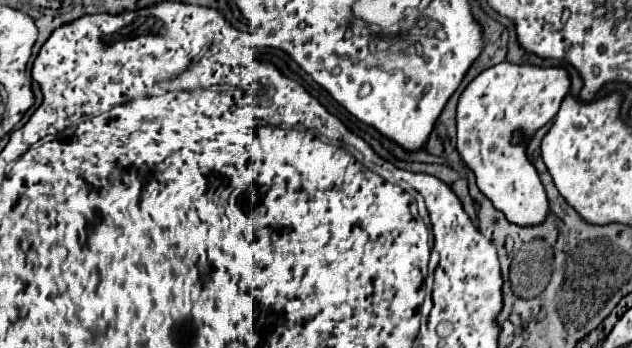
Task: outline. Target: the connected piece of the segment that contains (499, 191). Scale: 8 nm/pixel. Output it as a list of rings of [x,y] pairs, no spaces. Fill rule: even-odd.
[[[500,62],[496,66],[482,70],[460,94],[458,108],[456,108],[458,152],[466,162],[466,166],[474,170],[476,182],[482,194],[490,198],[492,204],[514,224],[520,224],[520,226],[540,224],[548,214],[546,192],[534,164],[526,156],[526,148],[532,136],[554,118],[564,96],[568,94],[568,88],[570,88],[570,78],[564,68],[538,68],[538,66],[524,66],[524,64],[518,66],[510,62]],[[518,132],[522,134],[522,140],[514,142],[514,136]]]

